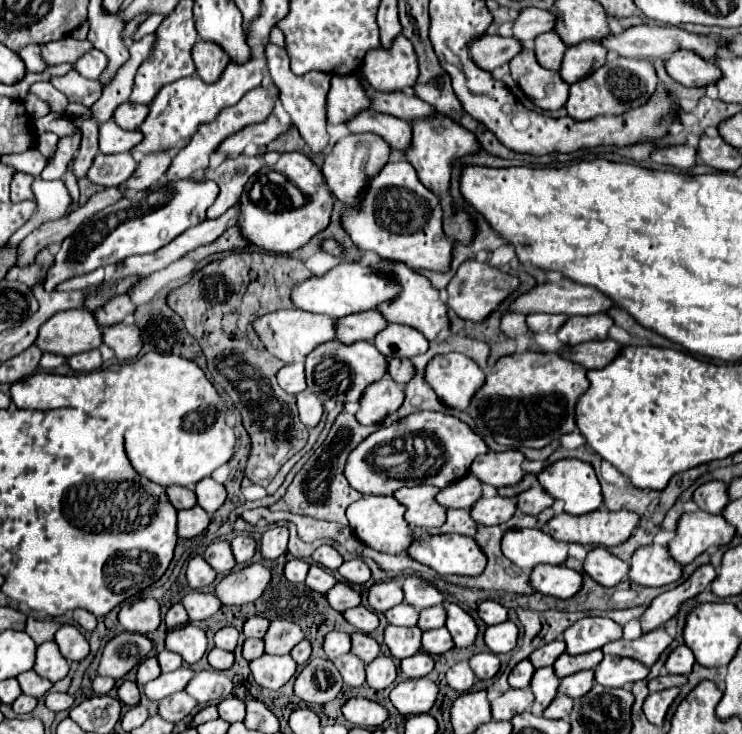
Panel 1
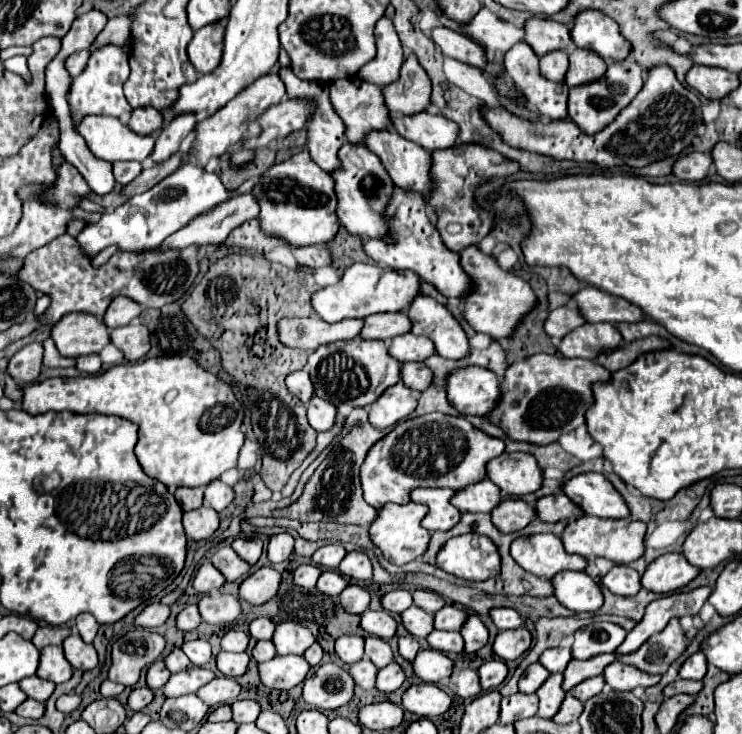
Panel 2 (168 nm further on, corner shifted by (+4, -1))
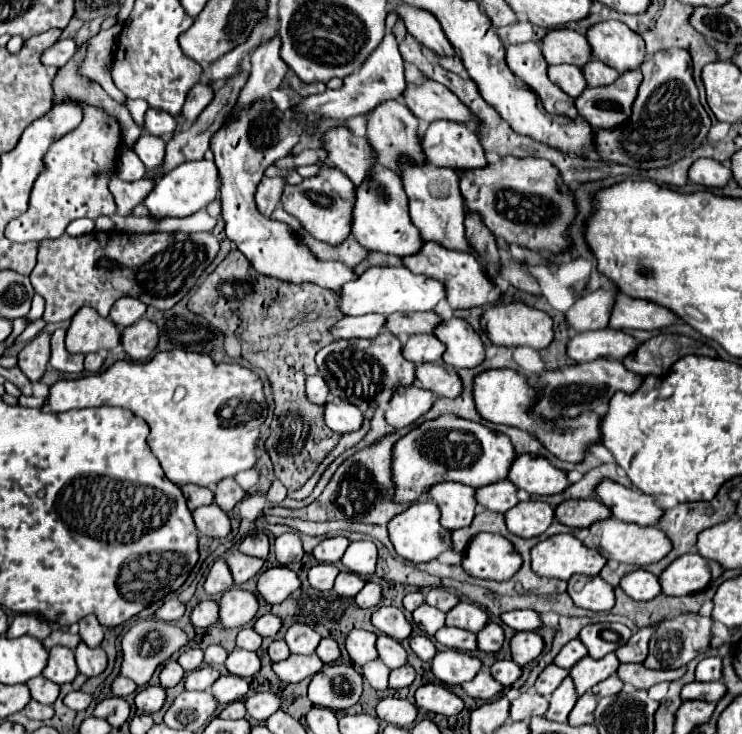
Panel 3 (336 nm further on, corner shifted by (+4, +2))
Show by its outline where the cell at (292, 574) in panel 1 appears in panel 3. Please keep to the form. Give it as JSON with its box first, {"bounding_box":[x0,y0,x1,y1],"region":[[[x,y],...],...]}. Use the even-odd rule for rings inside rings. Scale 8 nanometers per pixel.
{"bounding_box":[308,563,338,591],"region":[[[320,563],[320,565],[314,565],[310,571],[308,571],[308,581],[314,589],[318,591],[330,591],[334,587],[334,579],[338,575],[338,567],[336,565],[328,565],[328,563]]]}

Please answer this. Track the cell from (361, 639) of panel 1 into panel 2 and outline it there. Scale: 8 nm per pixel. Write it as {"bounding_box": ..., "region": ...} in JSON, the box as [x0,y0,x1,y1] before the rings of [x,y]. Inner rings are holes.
{"bounding_box":[364,636,394,668],"region":[[[376,636],[364,638],[364,656],[378,668],[384,668],[386,664],[390,664],[394,660],[388,642],[382,638],[376,638]]]}

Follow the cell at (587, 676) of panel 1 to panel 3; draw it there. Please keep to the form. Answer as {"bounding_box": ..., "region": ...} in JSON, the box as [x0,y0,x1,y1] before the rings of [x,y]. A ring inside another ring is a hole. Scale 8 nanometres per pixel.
{"bounding_box":[592,672,624,699],"region":[[[614,672],[607,679],[604,679],[600,685],[592,687],[592,693],[600,699],[600,697],[608,697],[608,695],[618,695],[622,691],[624,683],[620,681],[617,672]]]}

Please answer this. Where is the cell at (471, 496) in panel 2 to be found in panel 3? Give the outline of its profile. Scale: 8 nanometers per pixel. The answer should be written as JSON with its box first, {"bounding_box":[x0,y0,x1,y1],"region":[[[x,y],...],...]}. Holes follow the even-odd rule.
{"bounding_box":[476,481,518,513],"region":[[[496,481],[492,485],[486,485],[482,489],[478,489],[476,493],[476,501],[480,505],[484,505],[486,509],[498,511],[498,513],[506,513],[508,509],[518,505],[518,497],[516,497],[518,487],[512,481]]]}

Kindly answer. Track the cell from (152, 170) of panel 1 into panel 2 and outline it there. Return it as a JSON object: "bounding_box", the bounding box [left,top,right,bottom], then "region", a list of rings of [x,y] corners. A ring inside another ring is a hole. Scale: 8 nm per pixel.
{"bounding_box":[150,114,196,164],"region":[[[180,114],[180,118],[170,120],[170,122],[164,126],[160,138],[156,140],[156,146],[154,146],[152,154],[150,154],[152,162],[154,162],[154,164],[162,164],[162,162],[166,162],[170,156],[174,156],[174,154],[180,150],[182,140],[192,132],[192,126],[194,126],[194,124],[196,124],[194,114]]]}

